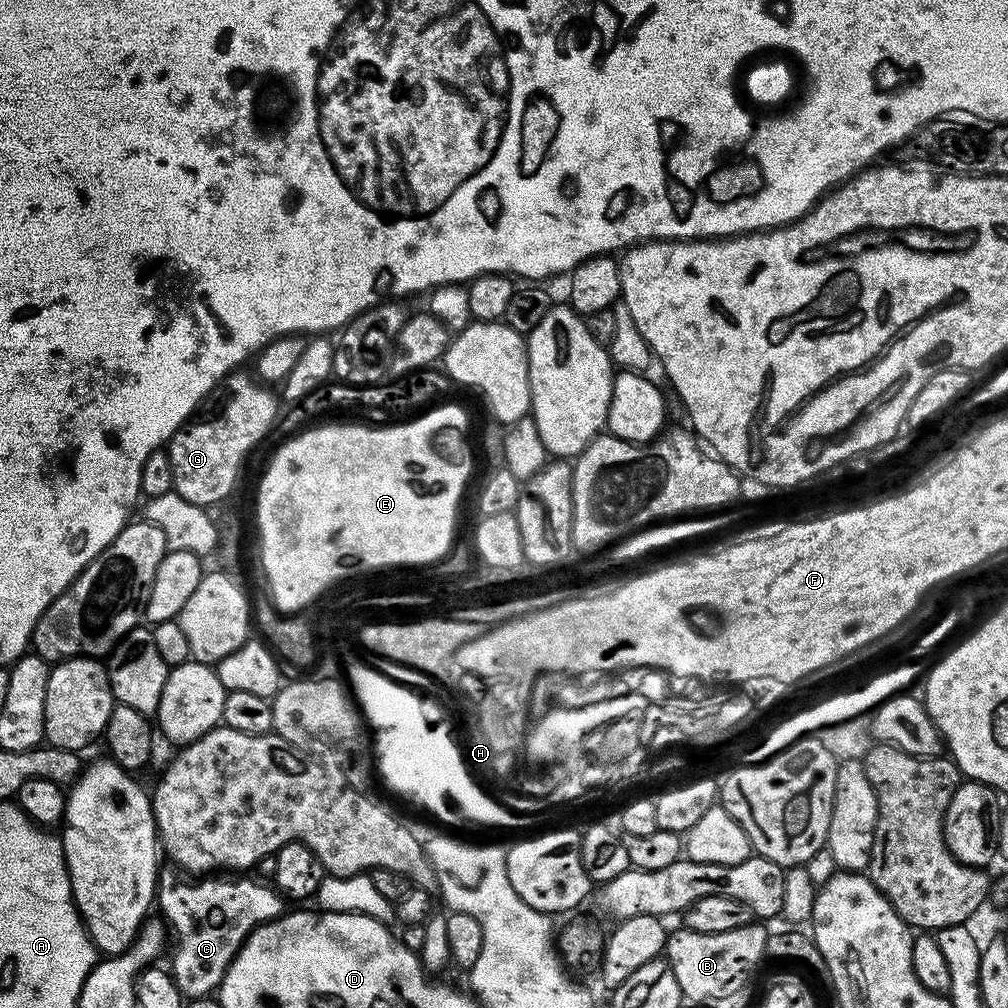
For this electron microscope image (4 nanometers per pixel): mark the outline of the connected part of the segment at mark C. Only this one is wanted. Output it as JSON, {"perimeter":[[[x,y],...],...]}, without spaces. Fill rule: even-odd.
{"perimeter":[[[248,874],[241,876],[241,880],[204,878],[201,884],[168,884],[159,889],[159,915],[176,935],[170,975],[185,997],[204,998],[215,993],[224,971],[252,930],[285,911],[285,897],[275,887],[267,888],[262,881],[251,880]]]}

